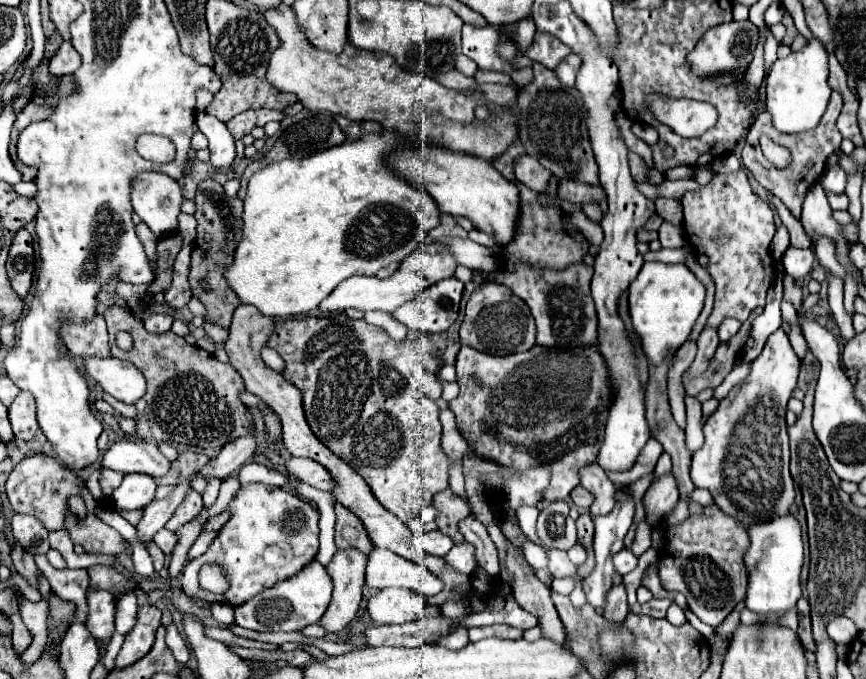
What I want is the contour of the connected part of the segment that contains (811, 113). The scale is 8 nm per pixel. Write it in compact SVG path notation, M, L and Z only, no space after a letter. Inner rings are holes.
M812 38L806 42L802 50L792 52L788 58L776 60L772 64L770 74L766 76L764 110L772 114L772 122L780 132L786 134L806 132L820 122L830 92L832 90L828 86L828 52L818 38Z

